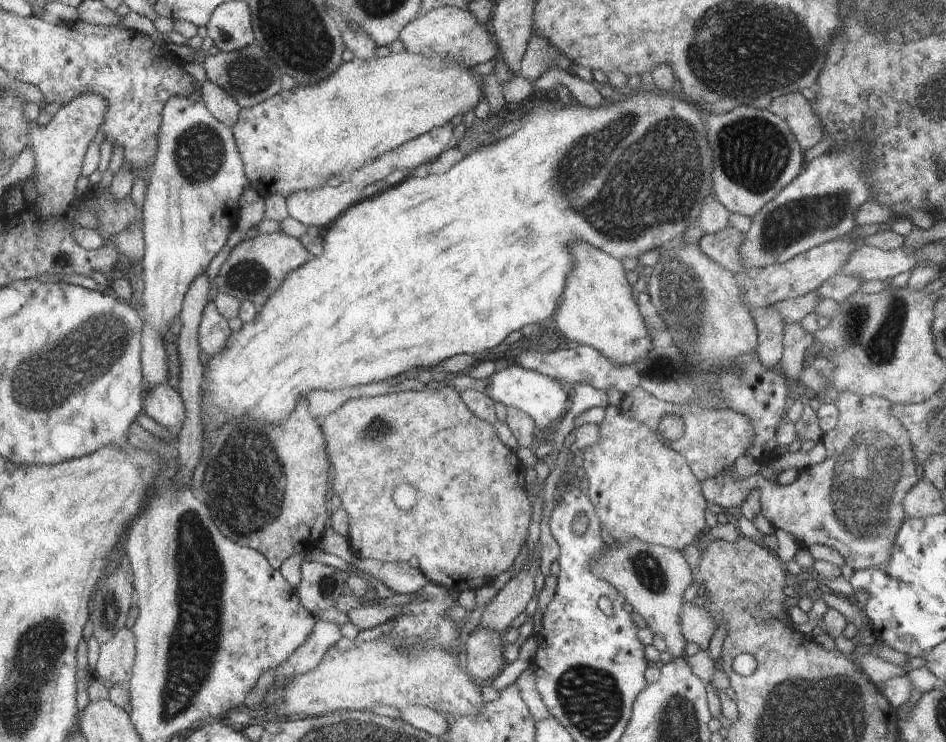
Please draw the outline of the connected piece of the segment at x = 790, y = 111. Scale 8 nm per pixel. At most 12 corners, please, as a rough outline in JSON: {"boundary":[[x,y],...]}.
{"boundary":[[802,94],[778,97],[768,110],[786,122],[803,151],[822,140]]}

